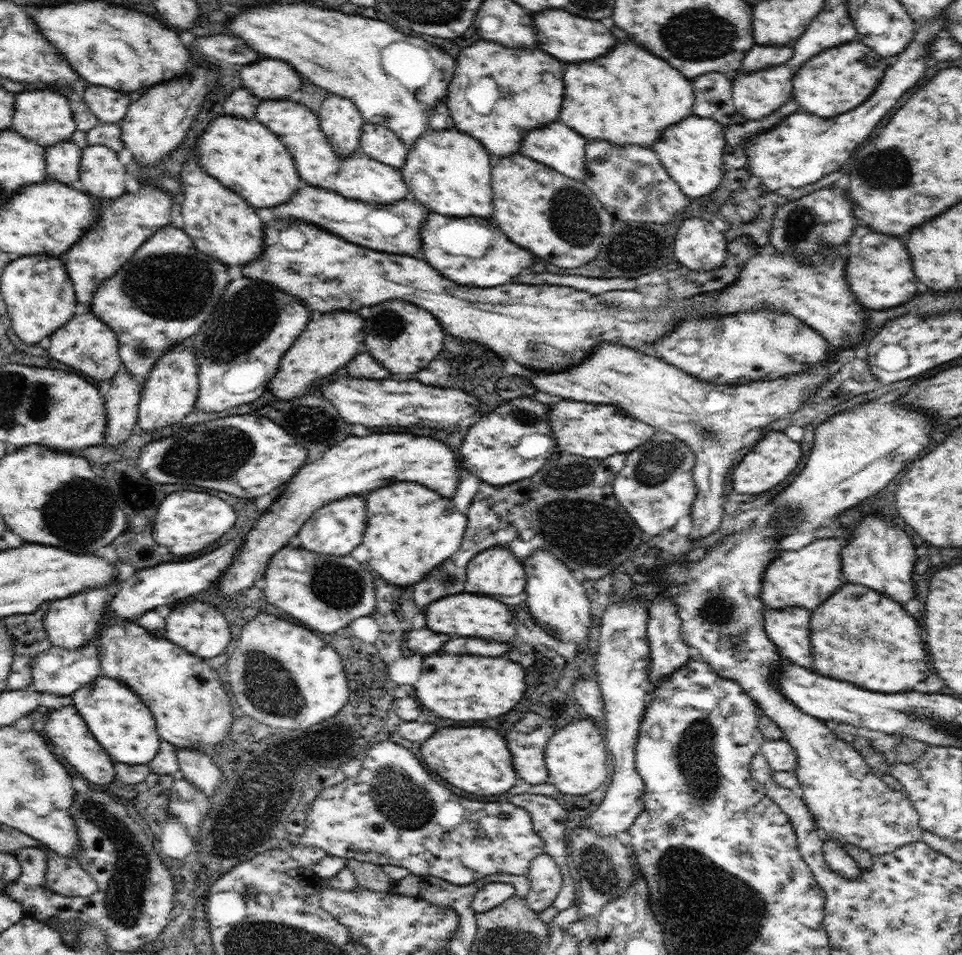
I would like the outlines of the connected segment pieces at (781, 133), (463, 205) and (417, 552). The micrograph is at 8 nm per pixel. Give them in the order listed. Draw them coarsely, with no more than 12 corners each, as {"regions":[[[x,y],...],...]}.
{"regions":[[[942,16],[916,31],[876,92],[828,120],[793,112],[745,142],[775,192],[838,171],[924,76]],[[454,127],[424,131],[401,172],[412,198],[491,218],[490,156]],[[420,484],[366,495],[368,564],[412,586],[467,520]]]}

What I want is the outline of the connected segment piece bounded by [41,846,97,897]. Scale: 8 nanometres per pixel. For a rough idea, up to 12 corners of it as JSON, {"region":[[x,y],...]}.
{"region":[[46,846],[48,890],[89,897],[97,882],[78,858],[60,857]]}

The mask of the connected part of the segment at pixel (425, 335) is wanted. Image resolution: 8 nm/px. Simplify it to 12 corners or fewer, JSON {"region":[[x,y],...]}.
{"region":[[407,300],[375,304],[362,351],[416,374],[442,350],[439,320]]}

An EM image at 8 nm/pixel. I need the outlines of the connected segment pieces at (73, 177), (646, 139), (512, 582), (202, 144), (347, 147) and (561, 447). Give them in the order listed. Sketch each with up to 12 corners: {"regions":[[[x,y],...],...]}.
{"regions":[[[70,139],[45,148],[47,177],[79,180],[82,149]],[[634,40],[566,66],[560,122],[652,148],[693,81]],[[500,545],[467,568],[466,592],[518,596],[523,563]],[[218,116],[200,166],[254,208],[288,202],[298,174],[256,118]],[[328,93],[317,115],[338,156],[360,147],[365,120]],[[608,404],[552,406],[557,451],[604,460],[657,429]]]}

